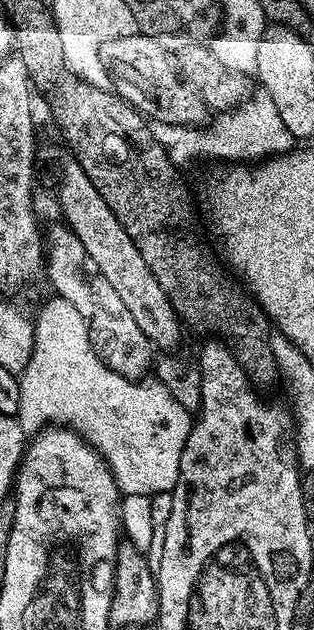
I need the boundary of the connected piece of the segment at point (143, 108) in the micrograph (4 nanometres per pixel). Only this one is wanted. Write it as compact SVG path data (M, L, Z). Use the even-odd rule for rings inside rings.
M156 35L119 36L110 38L101 49L106 69L112 79L112 90L123 101L130 103L136 111L153 123L166 123L176 127L204 127L210 122L209 106L185 83L177 70L174 52L164 47Z

